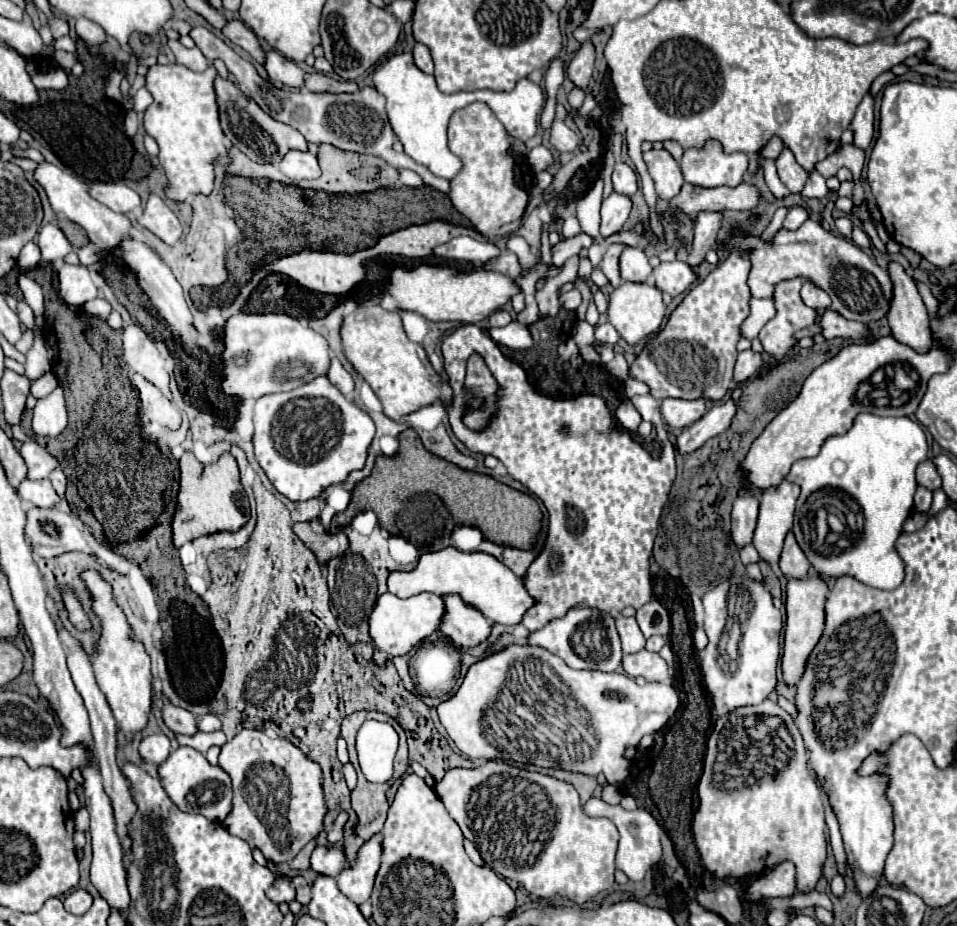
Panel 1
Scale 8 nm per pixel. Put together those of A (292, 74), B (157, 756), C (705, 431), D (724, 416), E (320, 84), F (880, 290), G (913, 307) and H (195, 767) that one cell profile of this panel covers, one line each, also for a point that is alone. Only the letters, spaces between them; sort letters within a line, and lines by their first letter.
A
B
C D
E
F
G
H

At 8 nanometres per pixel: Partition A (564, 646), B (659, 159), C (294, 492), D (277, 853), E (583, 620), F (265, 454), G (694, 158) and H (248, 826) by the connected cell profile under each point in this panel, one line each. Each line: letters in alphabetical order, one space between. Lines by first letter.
A E
B
C F
D H
G

